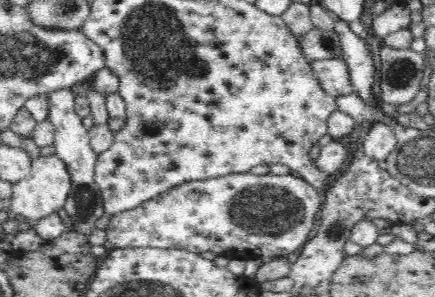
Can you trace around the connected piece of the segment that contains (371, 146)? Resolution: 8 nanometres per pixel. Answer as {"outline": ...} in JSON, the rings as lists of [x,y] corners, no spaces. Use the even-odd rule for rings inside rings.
{"outline":[[[377,122],[363,141],[364,155],[384,165],[389,154],[397,148],[397,137],[391,126]]]}

